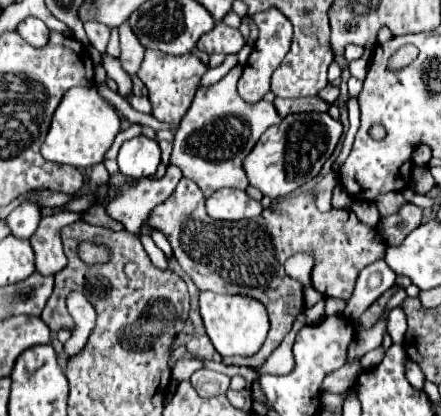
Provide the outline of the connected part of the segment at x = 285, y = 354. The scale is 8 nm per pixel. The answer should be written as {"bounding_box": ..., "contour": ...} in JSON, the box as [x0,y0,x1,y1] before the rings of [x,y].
{"bounding_box":[253,305,306,376],"contour":[[[305,305],[303,312],[300,312],[295,319],[295,322],[290,330],[289,334],[283,338],[283,342],[277,346],[277,350],[273,350],[273,354],[263,362],[263,366],[259,368],[253,368],[255,374],[277,374],[277,376],[285,376],[293,370],[293,344],[297,332],[306,325],[305,320]]]}

